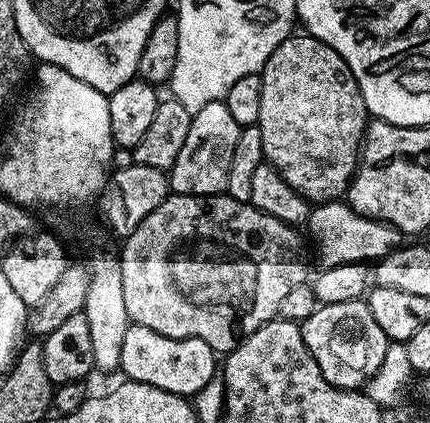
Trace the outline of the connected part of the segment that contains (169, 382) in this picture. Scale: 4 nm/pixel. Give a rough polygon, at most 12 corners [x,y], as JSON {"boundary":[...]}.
{"boundary":[[132,324],[125,379],[195,396],[217,377],[206,340]]}

